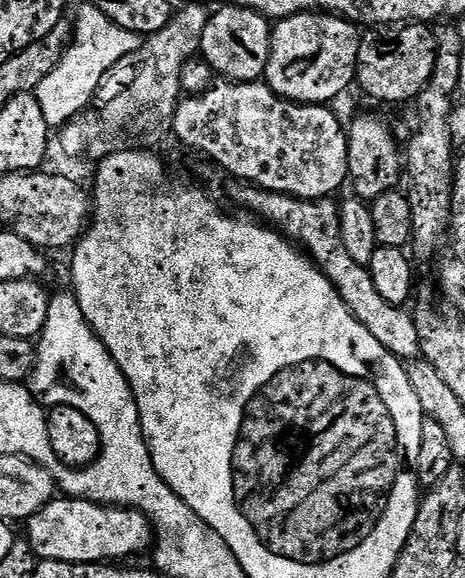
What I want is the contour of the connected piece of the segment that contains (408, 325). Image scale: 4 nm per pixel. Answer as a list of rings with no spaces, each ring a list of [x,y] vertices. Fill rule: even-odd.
[[[343,251],[332,254],[330,261],[333,262],[327,265],[327,269],[331,280],[337,287],[340,300],[345,300],[344,308],[352,313],[353,318],[363,323],[363,327],[367,327],[367,331],[371,331],[371,335],[379,339],[379,343],[388,353],[399,351],[399,355],[409,355],[409,362],[420,358],[420,343],[416,337],[414,318],[408,312],[405,314],[404,308],[387,303],[387,299],[383,299],[383,295],[375,291],[373,279],[366,266],[355,263]]]

